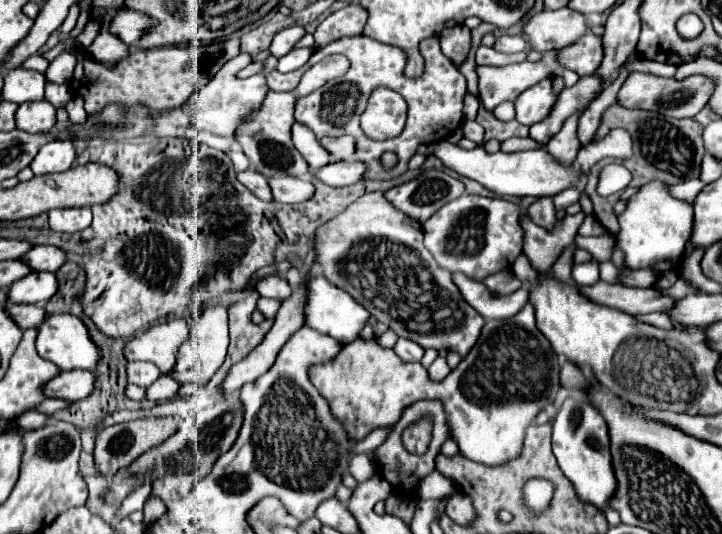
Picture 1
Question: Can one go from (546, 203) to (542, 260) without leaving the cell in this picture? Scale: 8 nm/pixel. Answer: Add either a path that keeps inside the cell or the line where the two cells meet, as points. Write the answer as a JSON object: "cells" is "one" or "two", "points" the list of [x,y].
{"cells":"two","points":[[526,211],[529,218],[537,226],[548,231],[553,231],[557,227],[558,221]]}

